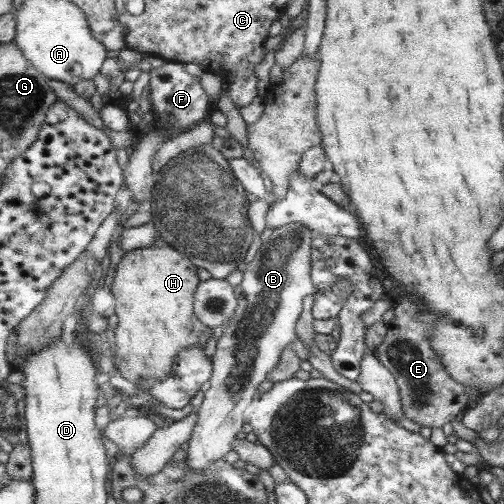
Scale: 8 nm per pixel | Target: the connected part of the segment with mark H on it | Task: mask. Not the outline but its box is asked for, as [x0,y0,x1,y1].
[111,236,213,388]

